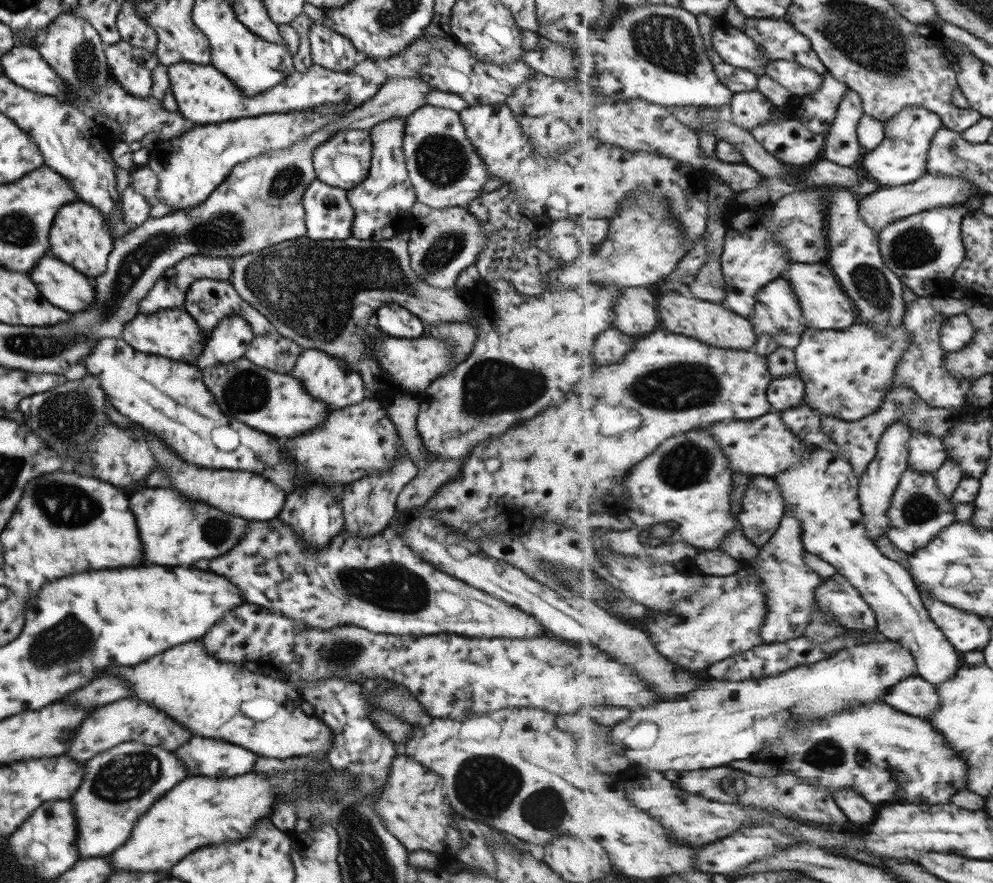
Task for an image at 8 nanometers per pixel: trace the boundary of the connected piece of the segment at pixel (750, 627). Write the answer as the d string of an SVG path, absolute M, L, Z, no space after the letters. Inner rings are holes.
M739 569L731 576L708 575L707 582L699 590L680 598L673 608L649 610L641 619L645 620L645 626L639 627L649 633L657 650L672 663L691 670L705 670L734 654L763 645L760 632L766 614L766 589L749 570ZM731 604L735 608L731 608Z

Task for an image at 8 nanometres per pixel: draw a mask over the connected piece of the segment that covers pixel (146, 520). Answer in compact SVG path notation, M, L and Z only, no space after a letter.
M167 488L139 489L128 496L131 514L137 520L137 532L143 546L143 560L149 564L193 564L203 558L215 558L225 554L237 544L245 530L245 520L223 514L211 506L187 499L179 492Z

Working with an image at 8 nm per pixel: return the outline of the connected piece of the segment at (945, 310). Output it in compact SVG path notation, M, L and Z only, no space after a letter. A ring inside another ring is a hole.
M940 295L921 296L915 302L908 304L903 323L910 334L910 345L898 362L890 391L901 385L911 387L933 408L959 409L967 404L967 394L973 388L975 380L957 378L944 366L947 352L941 348L940 330L948 318L965 313L972 304L973 301L966 296L952 298Z

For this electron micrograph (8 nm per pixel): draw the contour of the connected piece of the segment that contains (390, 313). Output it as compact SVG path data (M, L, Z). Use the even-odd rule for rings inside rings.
M393 303L376 308L375 325L385 334L395 338L417 338L426 334L426 325L407 309Z

